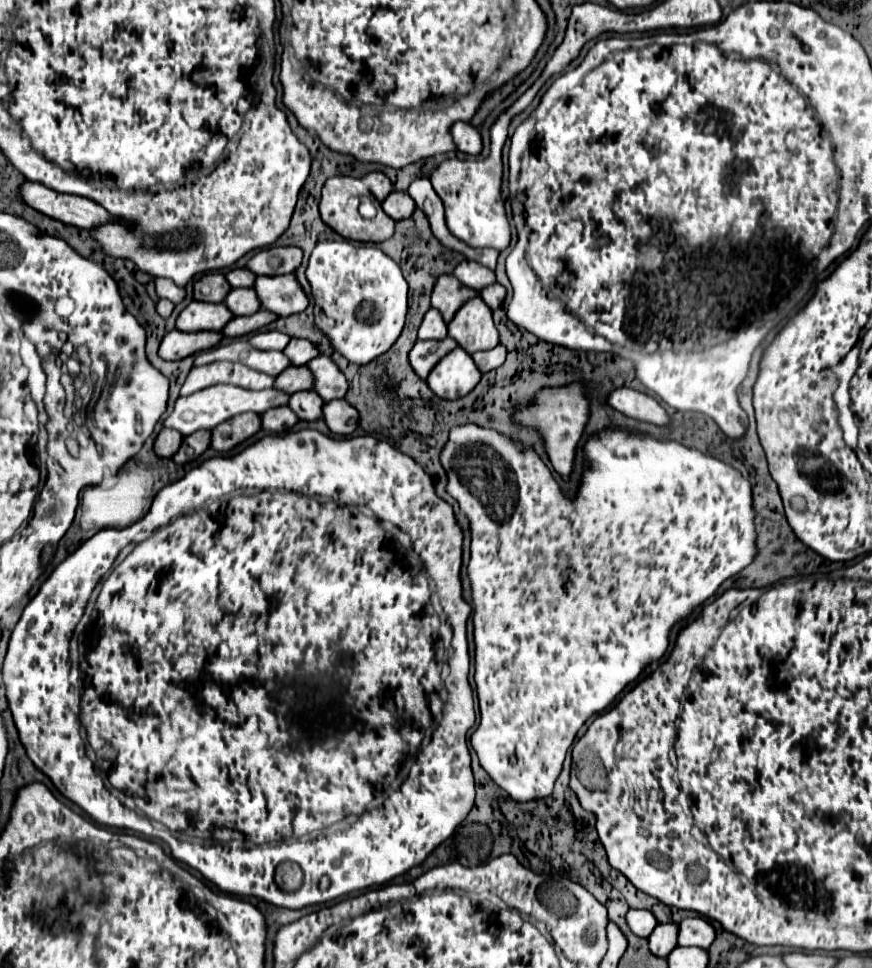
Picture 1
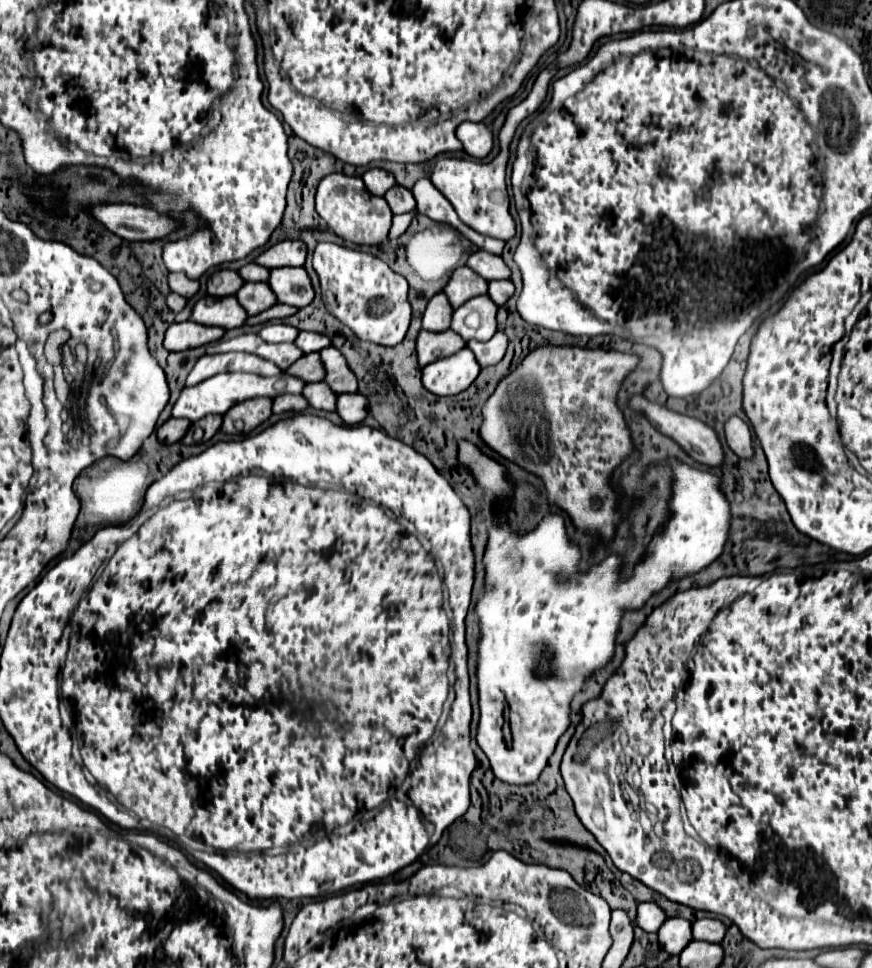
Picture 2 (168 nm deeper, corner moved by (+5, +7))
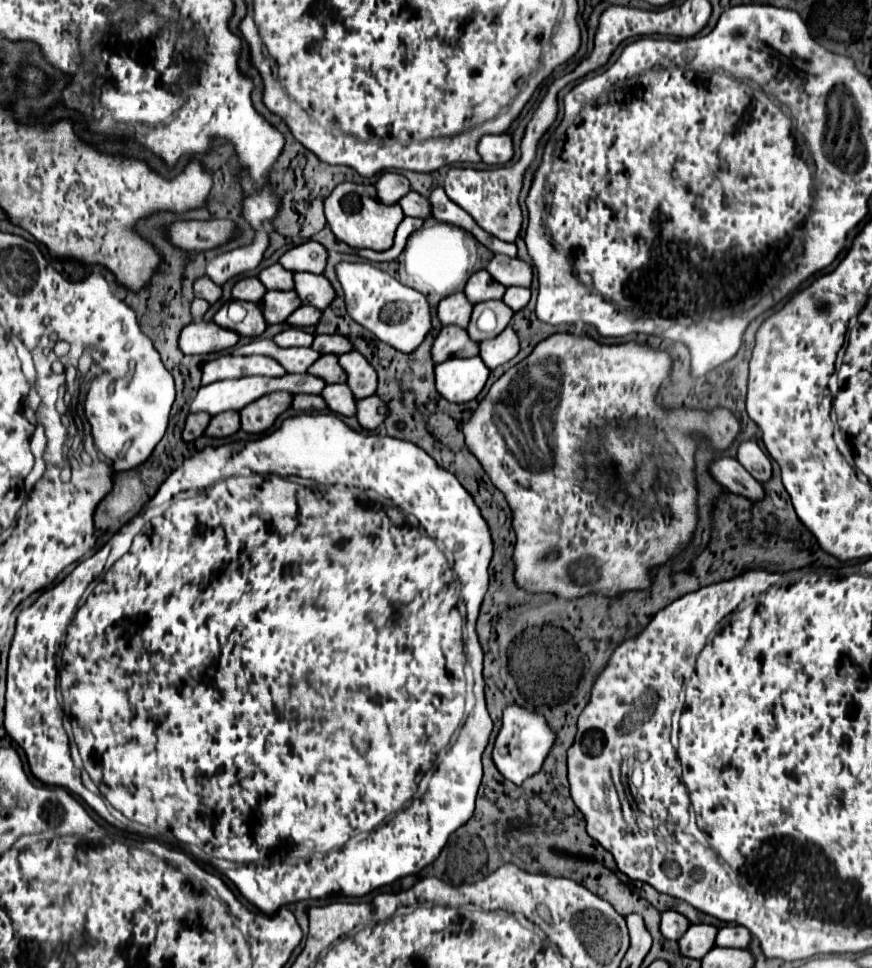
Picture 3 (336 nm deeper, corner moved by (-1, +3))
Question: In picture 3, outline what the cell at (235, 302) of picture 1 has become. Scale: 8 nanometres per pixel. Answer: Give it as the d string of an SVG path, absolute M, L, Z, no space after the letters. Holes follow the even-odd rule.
M268 290L266 296L260 302L260 308L264 312L264 318L268 324L282 324L286 318L302 306L302 300L296 296L294 290L280 292L280 290Z

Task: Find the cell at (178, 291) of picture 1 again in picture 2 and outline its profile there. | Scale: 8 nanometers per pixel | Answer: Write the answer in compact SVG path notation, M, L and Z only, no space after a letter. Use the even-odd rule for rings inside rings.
M168 274L168 286L170 286L172 292L176 292L176 294L180 294L184 298L194 296L198 292L198 288L200 288L198 280L190 280L184 274Z

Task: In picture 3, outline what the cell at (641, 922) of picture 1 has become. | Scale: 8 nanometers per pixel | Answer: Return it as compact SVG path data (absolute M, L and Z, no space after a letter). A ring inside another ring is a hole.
M674 910L662 912L660 930L662 930L664 938L668 938L668 940L680 940L680 936L688 930L688 926L690 926L690 920L686 916L682 916L680 912L674 912Z

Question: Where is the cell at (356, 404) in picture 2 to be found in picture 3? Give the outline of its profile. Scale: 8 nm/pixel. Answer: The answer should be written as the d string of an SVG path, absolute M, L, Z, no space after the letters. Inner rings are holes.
M368 396L364 400L358 400L356 418L362 428L366 428L366 430L378 428L386 420L386 414L388 414L388 406L382 400L382 420L380 420L380 398L378 396Z

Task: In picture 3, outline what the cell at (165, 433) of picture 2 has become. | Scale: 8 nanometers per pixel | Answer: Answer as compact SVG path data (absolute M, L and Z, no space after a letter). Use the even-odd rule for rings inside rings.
M200 412L200 414L190 414L190 416L186 418L186 426L184 426L182 438L184 438L186 442L192 442L192 440L200 438L200 436L204 434L204 430L206 430L206 426L208 426L210 418L212 418L212 416L208 416L206 412Z

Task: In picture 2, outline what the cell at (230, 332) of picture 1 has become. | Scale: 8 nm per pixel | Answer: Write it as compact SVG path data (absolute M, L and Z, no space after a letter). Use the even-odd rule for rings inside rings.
M274 304L270 306L268 310L256 314L256 316L248 316L246 318L246 326L254 326L254 324L264 324L264 322L270 322L270 320L278 320L278 318L286 318L286 316L292 316L296 314L298 308L294 306L286 306L286 304Z

